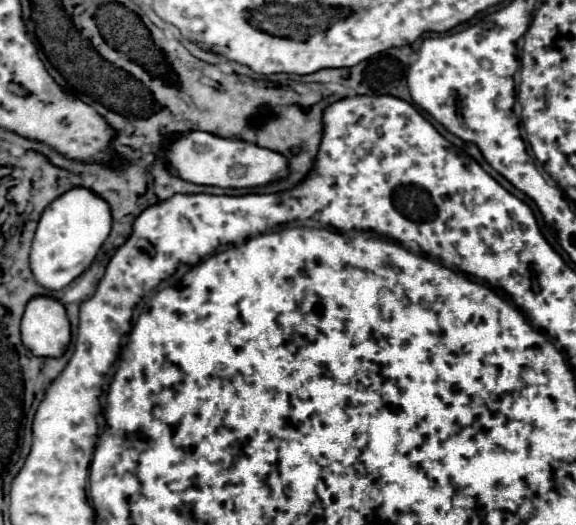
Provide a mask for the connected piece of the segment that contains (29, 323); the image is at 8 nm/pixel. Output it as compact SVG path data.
M33 297L21 321L23 343L37 357L61 357L71 341L71 325L61 301Z

